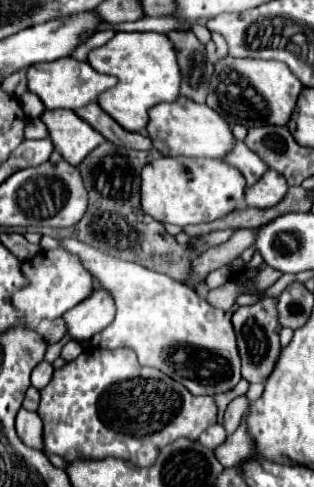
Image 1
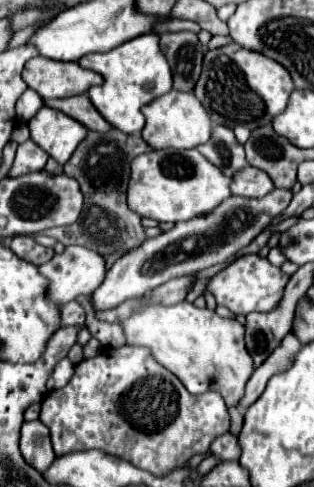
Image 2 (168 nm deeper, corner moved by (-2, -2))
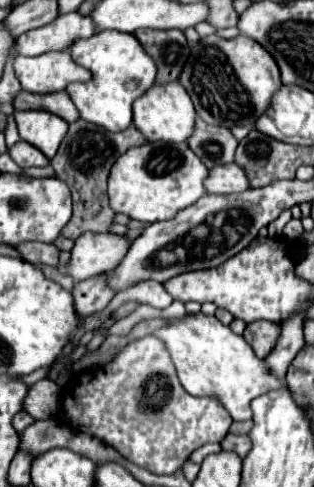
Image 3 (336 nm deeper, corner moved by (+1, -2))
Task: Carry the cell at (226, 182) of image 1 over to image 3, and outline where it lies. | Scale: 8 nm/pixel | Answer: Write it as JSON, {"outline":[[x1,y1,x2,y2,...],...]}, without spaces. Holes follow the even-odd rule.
{"outline":[[145,143,115,161,109,175,109,203,115,213,125,213,137,221,173,219,181,209,207,195,205,177,209,177,209,169,187,143]]}

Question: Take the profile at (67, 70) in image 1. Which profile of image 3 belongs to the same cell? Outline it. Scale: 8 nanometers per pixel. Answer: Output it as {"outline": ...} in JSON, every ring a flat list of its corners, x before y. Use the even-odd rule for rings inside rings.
{"outline":[[49,51,37,57,17,57,15,75,29,93,57,93,65,91,69,83,91,81,91,73,71,59,71,53]]}

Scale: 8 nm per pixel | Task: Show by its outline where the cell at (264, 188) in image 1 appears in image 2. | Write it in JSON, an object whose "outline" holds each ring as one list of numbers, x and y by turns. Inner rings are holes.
{"outline":[[244,167,232,175,230,191,232,195,242,195,242,197,264,197,274,189,272,181,266,177,264,171,256,167]]}

